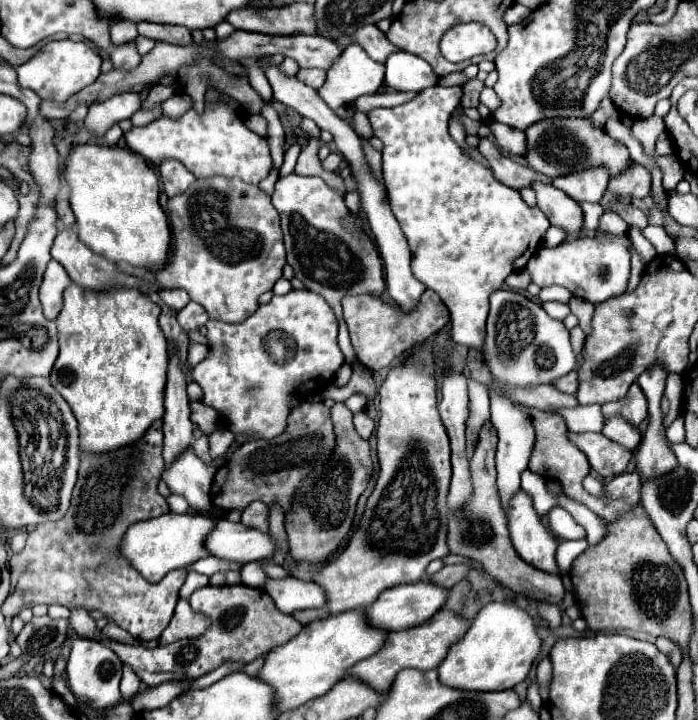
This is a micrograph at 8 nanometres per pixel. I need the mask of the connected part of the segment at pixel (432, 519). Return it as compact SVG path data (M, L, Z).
M433 338L401 366L393 368L379 388L379 478L375 490L367 498L359 528L345 550L325 562L313 576L313 582L325 590L331 614L367 608L383 590L419 582L431 560L449 554L447 492L451 482L451 450L437 410L431 342Z

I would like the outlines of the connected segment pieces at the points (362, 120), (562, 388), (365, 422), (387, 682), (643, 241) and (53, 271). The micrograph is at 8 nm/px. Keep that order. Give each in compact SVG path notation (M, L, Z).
M355 112L355 116L353 116L353 128L355 128L359 134L363 134L365 138L371 138L371 124L369 124L369 120L367 120L367 114Z
M571 370L569 374L565 374L565 376L557 378L557 380L553 382L553 386L555 386L555 388L559 388L559 392L575 394L575 392L577 392L577 372L575 372L575 370Z
M359 412L359 414L353 416L353 422L355 422L355 430L357 430L357 434L359 434L361 438L369 440L369 436L371 436L371 432L373 432L373 428L375 428L373 420L367 418L365 412Z
M439 610L431 620L427 620L421 626L415 628L407 628L401 632L391 632L385 646L371 658L355 664L355 668L349 670L349 676L357 676L363 682L367 682L371 688L375 690L389 690L391 684L395 682L395 676L399 670L405 668L417 668L417 670L431 670L437 668L443 658L447 656L449 648L465 636L467 626L471 626L471 620L467 620L465 616L459 616L453 610Z
M631 226L631 230L629 230L629 238L631 238L631 242L633 242L633 246L637 248L637 252L639 252L639 256L641 256L641 260L643 260L643 264L649 264L653 258L655 258L655 248L653 248L653 244L639 232L639 228L635 228L635 226Z
M51 260L47 270L45 270L45 278L39 290L39 298L41 298L41 306L43 306L43 314L47 320L55 320L57 314L61 312L63 306L63 292L65 288L71 284L73 280L69 278L69 274L65 272L65 268L57 262Z

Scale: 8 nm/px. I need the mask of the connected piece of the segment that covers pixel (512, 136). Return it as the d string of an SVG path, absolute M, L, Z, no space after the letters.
M499 122L491 124L491 130L493 130L493 136L497 138L501 148L505 148L507 152L511 152L515 156L525 156L527 138L525 138L523 130L517 130L507 124L499 124Z

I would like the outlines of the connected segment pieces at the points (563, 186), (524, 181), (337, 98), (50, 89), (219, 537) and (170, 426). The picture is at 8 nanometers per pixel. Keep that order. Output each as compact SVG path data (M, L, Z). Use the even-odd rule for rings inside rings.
M589 168L587 172L573 172L571 176L553 178L553 186L569 194L577 202L599 202L607 190L607 168Z
M479 138L477 150L489 160L491 170L495 172L495 178L497 178L501 184L509 186L509 188L519 190L519 188L523 188L523 186L531 186L531 180L541 180L541 182L547 182L547 184L551 182L551 178L547 178L547 176L543 176L543 174L539 174L539 172L527 168L527 166L521 166L521 164L513 162L513 160L507 158L507 156L503 156L503 154L497 150L497 146L495 146L491 140L487 140L487 138Z
M349 44L345 52L327 70L327 80L317 92L331 110L337 110L343 104L353 104L363 94L375 94L383 84L383 72L385 72L385 66L371 60L359 44Z
M61 40L49 42L43 50L39 50L29 62L19 66L19 84L37 92L41 100L65 102L69 96L77 94L81 88L93 84L101 74L101 58L95 50L91 50L85 42Z
M221 518L215 530L207 536L207 548L217 558L247 564L273 558L277 552L277 542L269 532L259 532L241 522L235 524Z
M169 348L167 384L165 384L165 416L163 416L163 458L165 464L171 462L193 444L193 422L189 420L189 396L187 396L187 376L181 368L177 348Z

